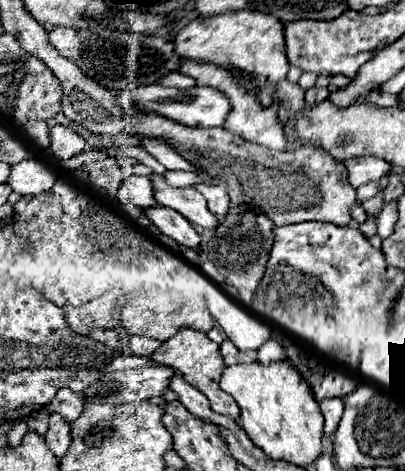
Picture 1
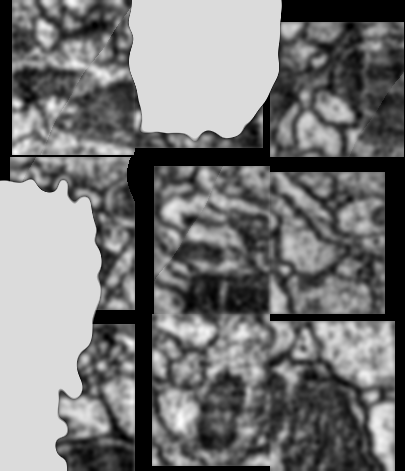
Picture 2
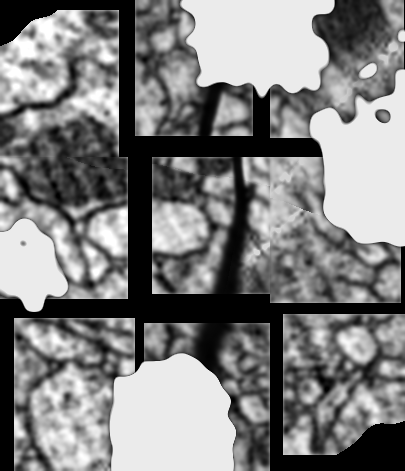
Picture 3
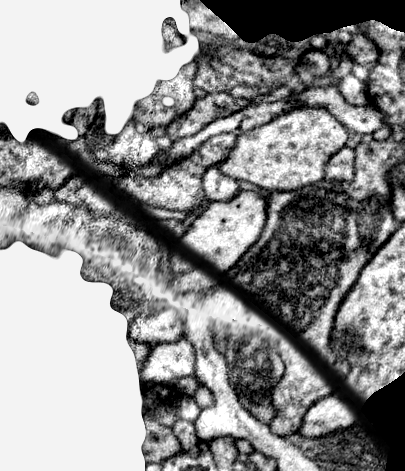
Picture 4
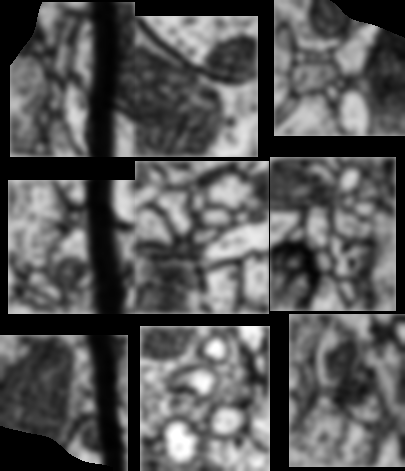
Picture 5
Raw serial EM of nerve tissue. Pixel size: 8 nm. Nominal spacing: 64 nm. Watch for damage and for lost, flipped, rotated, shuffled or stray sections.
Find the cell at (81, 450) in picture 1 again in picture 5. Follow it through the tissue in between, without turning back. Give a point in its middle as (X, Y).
(13, 219)

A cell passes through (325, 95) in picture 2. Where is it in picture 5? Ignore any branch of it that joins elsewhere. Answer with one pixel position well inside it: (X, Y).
(222, 295)

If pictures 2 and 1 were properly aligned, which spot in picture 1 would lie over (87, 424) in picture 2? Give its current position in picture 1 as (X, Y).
(303, 32)

